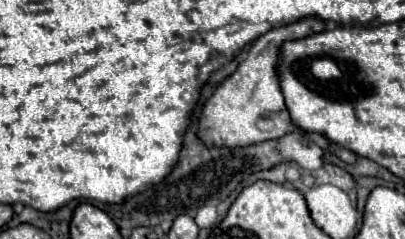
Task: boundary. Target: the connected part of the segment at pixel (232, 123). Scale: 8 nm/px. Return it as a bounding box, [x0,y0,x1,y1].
[198,17,326,149]

